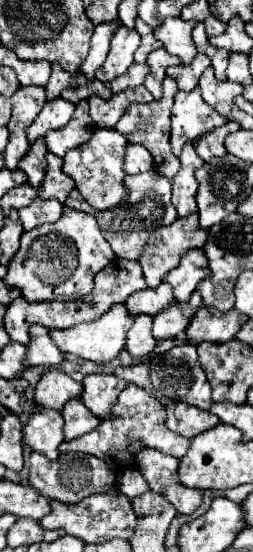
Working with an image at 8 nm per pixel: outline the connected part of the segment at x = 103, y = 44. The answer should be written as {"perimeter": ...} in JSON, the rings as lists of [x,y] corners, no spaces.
{"perimeter":[[[111,21],[111,25],[97,25],[95,33],[91,37],[91,49],[85,59],[85,63],[79,67],[79,73],[83,73],[87,79],[95,79],[95,71],[103,65],[107,53],[109,53],[109,43],[115,31],[119,29],[119,21]]]}

